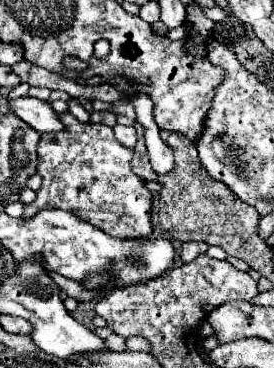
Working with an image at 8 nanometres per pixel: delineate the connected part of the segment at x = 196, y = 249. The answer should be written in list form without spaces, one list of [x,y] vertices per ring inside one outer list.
[[[193,241],[193,243],[183,243],[183,249],[181,249],[181,259],[183,259],[183,263],[191,263],[193,259],[197,259],[199,255],[203,255],[207,251],[207,243],[203,243],[203,241]]]

